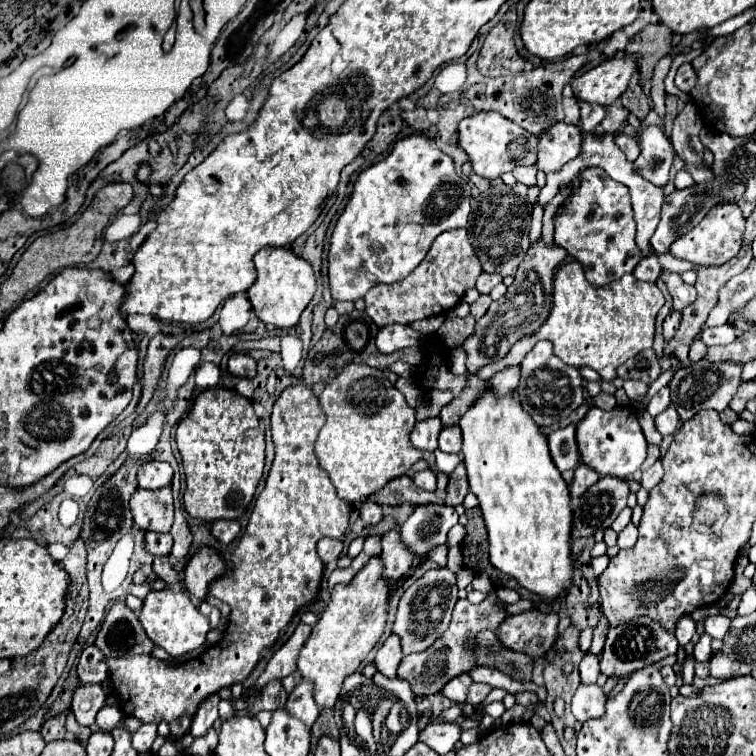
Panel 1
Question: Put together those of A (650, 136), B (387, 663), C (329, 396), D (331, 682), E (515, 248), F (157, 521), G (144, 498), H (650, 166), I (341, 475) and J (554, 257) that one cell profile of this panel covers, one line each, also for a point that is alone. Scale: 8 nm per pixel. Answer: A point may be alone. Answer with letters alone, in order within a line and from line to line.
A H
B
C I
D
E
F G
J

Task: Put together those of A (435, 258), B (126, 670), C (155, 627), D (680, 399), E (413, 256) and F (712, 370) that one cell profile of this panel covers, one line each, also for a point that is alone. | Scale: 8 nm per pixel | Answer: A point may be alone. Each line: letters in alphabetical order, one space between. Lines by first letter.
A
B
C
D F
E

